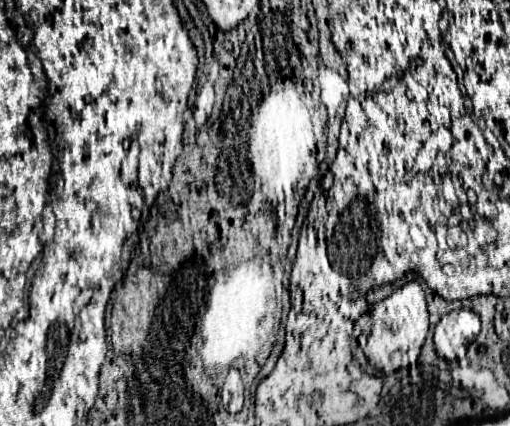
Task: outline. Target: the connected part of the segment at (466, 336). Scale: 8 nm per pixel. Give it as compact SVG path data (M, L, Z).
M471 309L451 311L435 327L435 351L445 361L455 361L467 353L467 347L481 331L479 315Z

